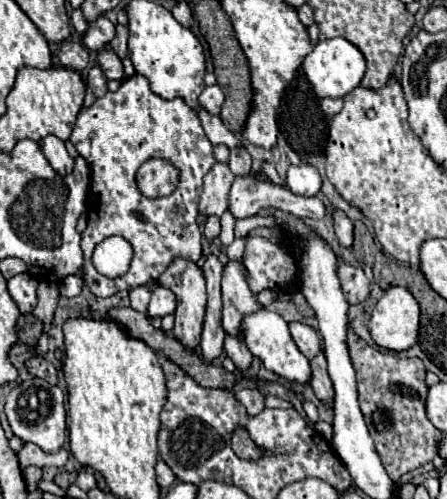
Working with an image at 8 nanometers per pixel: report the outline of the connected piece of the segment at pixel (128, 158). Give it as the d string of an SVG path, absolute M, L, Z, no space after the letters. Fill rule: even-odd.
M134 74L126 78L116 92L108 92L78 114L70 140L92 170L92 194L88 194L86 200L88 226L82 232L80 246L84 254L84 282L96 296L112 296L120 290L152 284L168 268L172 258L180 256L198 262L202 256L202 232L196 222L198 200L202 194L202 178L216 160L198 114L182 98L158 98L158 94L150 90L148 78ZM150 158L164 158L180 170L178 186L172 194L146 198L140 192L136 172ZM114 234L124 236L132 244L134 258L124 276L106 278L92 272L90 254L98 242Z

